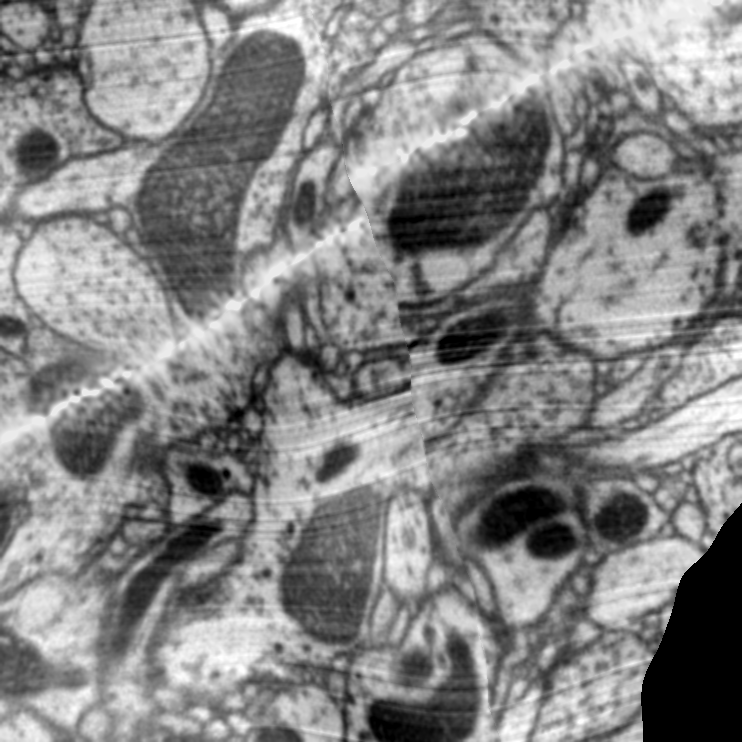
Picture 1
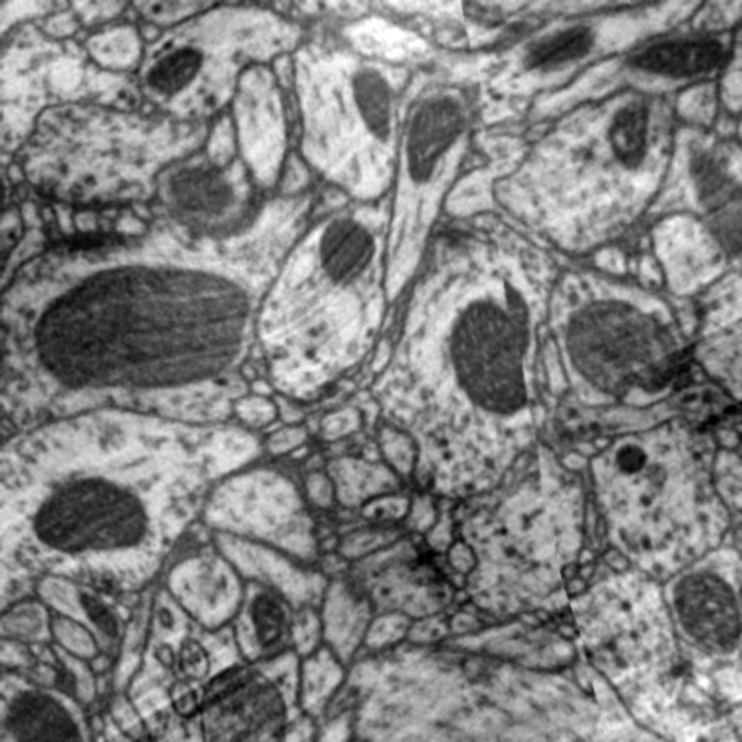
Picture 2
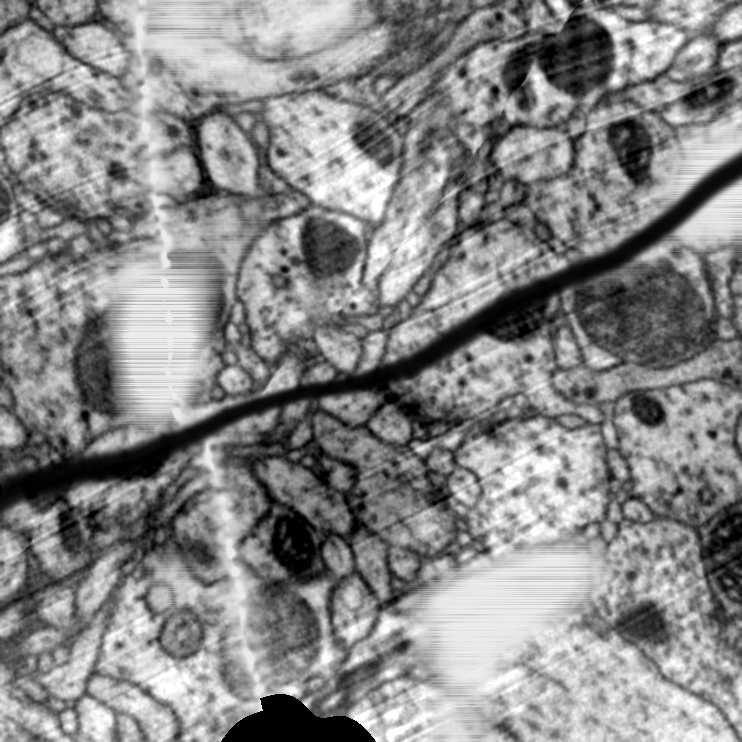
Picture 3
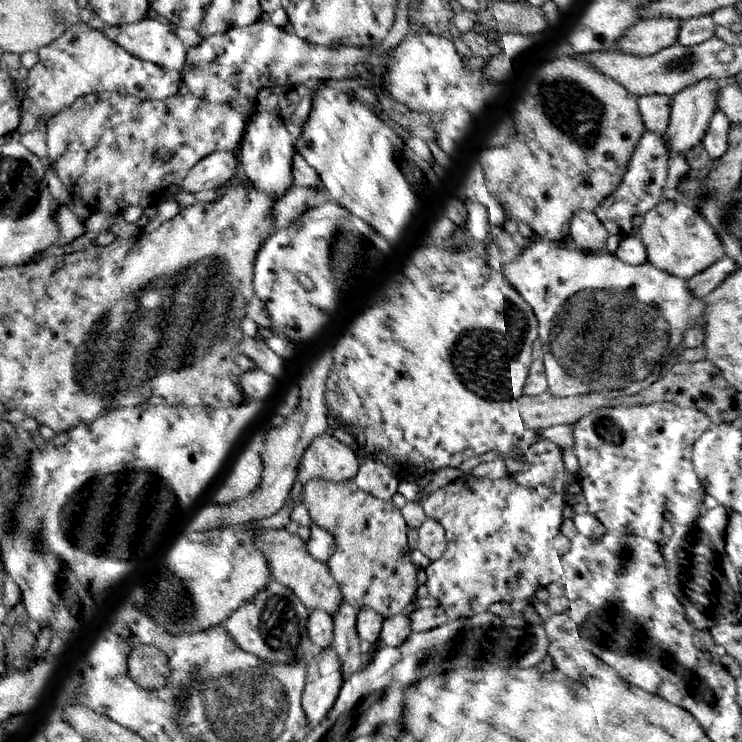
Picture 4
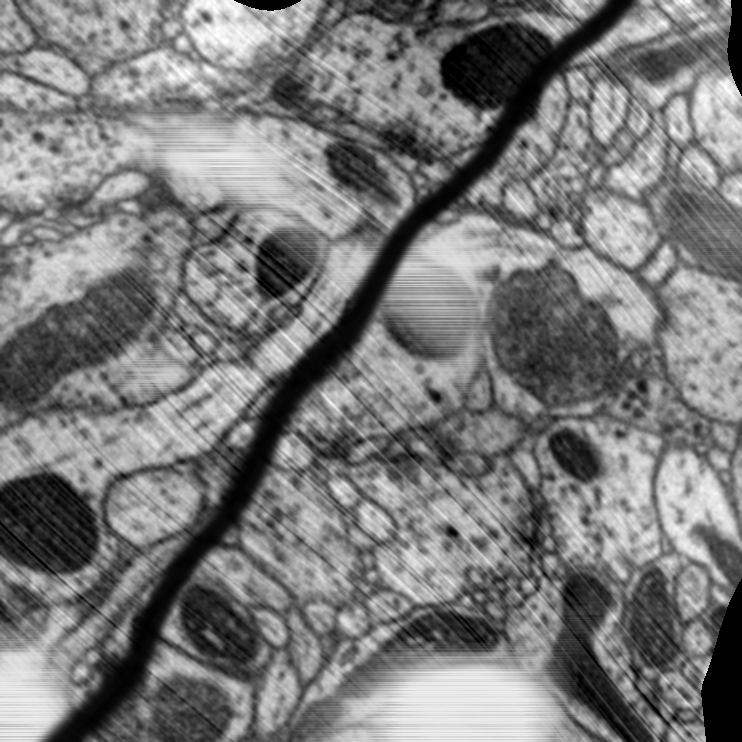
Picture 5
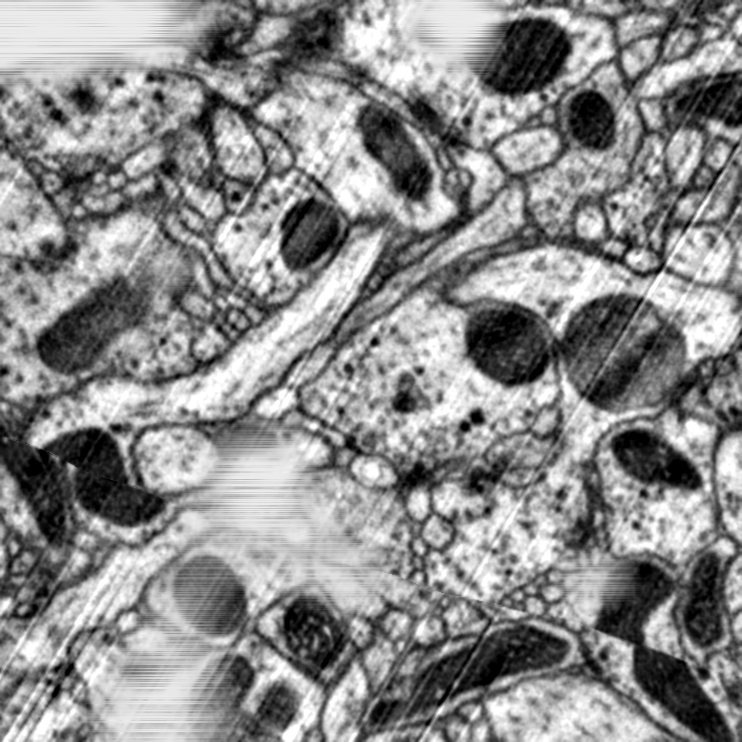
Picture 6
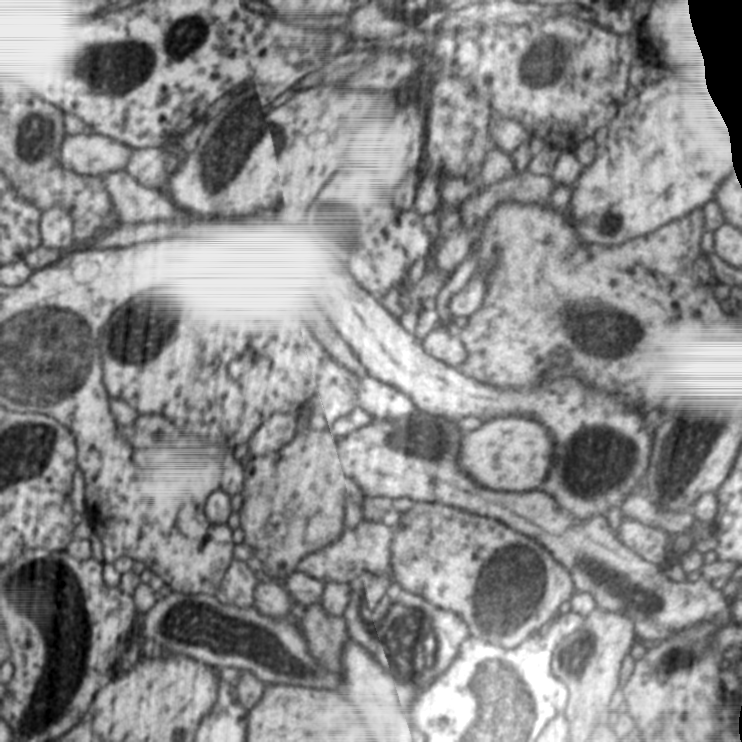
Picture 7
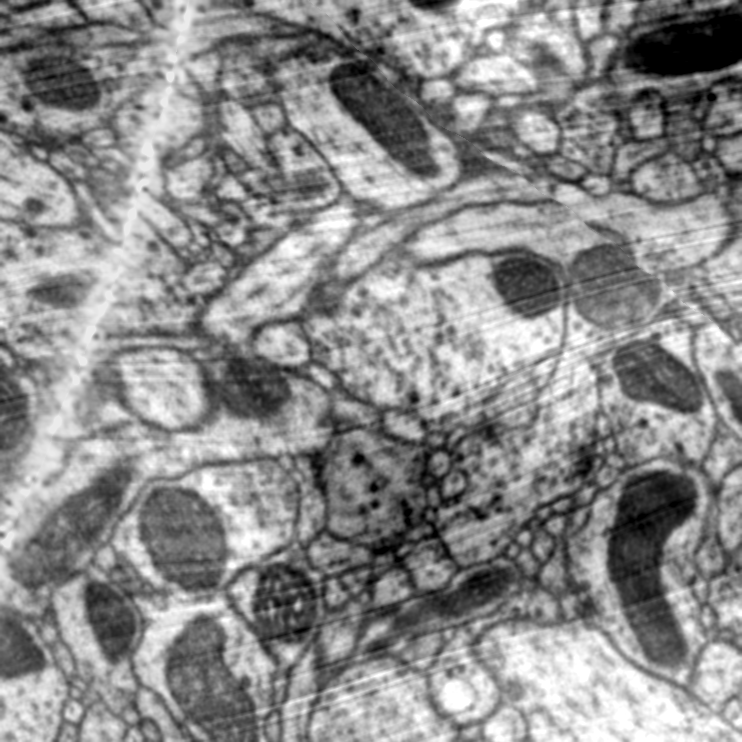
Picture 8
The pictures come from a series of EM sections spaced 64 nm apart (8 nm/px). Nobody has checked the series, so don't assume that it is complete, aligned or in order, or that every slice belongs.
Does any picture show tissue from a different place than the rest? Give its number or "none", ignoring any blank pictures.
1

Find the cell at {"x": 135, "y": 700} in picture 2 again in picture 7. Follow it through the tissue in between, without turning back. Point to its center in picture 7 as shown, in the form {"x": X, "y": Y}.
{"x": 482, "y": 722}

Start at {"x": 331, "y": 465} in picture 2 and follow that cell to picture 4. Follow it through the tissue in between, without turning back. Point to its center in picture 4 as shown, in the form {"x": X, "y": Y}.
{"x": 328, "y": 458}

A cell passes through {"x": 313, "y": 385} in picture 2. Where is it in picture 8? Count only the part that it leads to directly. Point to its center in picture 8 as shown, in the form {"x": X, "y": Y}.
{"x": 312, "y": 183}

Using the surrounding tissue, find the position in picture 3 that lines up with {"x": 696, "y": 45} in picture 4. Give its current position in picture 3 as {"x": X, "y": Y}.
{"x": 728, "y": 72}

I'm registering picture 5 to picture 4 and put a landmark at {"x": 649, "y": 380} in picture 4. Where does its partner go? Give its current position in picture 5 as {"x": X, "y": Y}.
{"x": 602, "y": 398}

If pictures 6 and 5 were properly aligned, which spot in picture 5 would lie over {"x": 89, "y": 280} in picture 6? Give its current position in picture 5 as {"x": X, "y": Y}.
{"x": 41, "y": 306}

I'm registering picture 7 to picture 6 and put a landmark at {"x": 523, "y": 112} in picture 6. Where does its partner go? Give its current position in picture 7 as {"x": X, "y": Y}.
{"x": 101, "y": 121}

